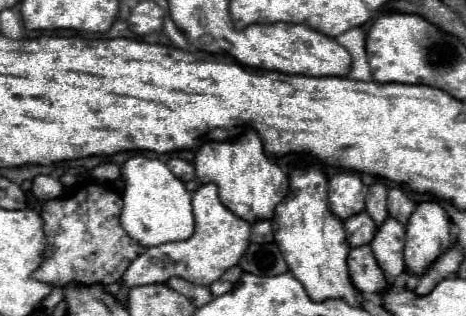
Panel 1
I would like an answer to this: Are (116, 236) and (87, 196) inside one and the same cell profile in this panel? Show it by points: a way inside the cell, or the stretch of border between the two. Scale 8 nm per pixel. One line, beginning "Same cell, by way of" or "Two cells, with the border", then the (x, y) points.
Same cell, by way of (92, 228), (90, 204)

